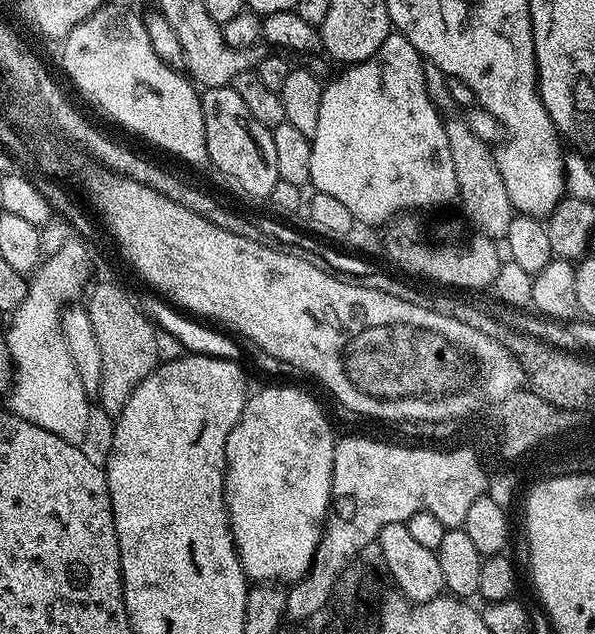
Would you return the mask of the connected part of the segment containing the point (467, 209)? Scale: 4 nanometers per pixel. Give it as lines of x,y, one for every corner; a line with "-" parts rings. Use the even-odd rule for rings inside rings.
424,60
423,72
425,73
426,92
438,110
447,118
444,120
446,137
450,147
450,156
453,160
455,176
458,183
458,200
461,201
463,211
468,219
468,224
488,233
491,237
507,236
509,225
515,216
515,210
509,201
505,190
505,183
501,180
500,170
497,169
492,148
468,127
464,116
451,117
457,113
458,107
449,93
447,76
442,69
434,63

